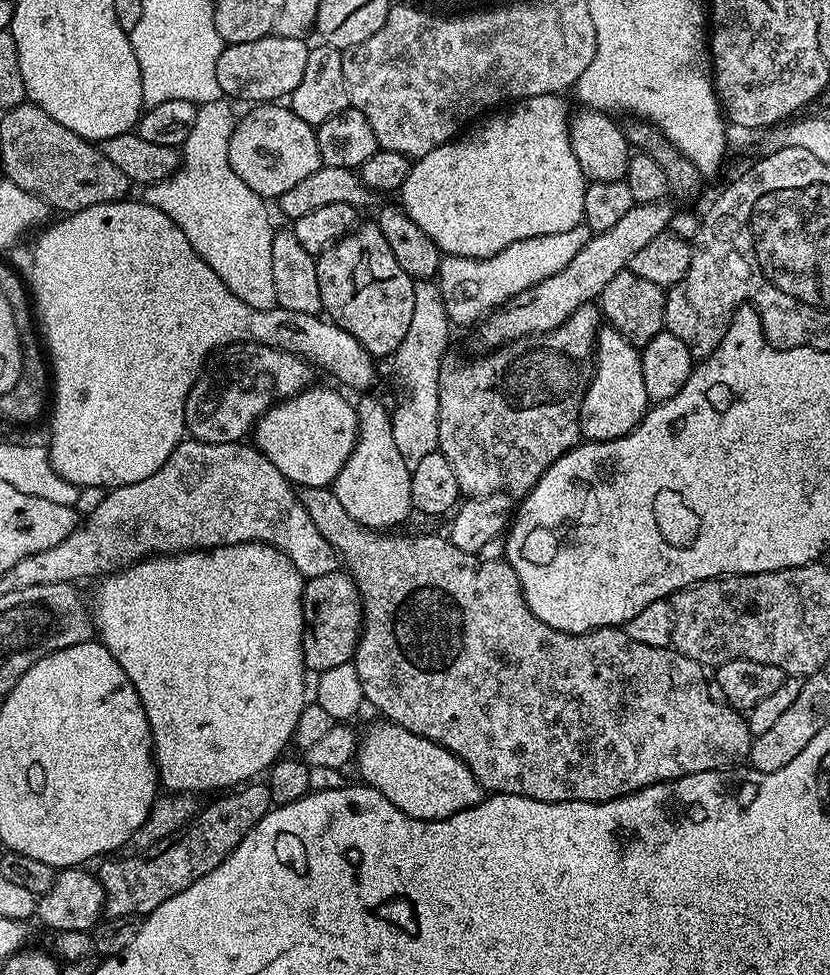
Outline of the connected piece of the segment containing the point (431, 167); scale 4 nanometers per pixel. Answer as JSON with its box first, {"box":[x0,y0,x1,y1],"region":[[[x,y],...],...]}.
{"box":[398,94,586,258],"region":[[[542,94],[513,103],[507,110],[493,111],[477,132],[465,131],[413,163],[398,200],[405,214],[434,238],[441,253],[490,258],[522,238],[563,234],[582,223],[586,181],[570,146],[570,111],[560,100],[559,95]]]}

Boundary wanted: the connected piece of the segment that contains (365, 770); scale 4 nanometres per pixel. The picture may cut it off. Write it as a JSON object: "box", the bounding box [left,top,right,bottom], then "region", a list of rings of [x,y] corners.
{"box":[358,719,486,820],"region":[[[381,719],[368,733],[363,733],[358,744],[358,764],[363,783],[377,788],[390,798],[402,814],[419,820],[447,820],[456,812],[473,808],[486,795],[486,789],[474,778],[474,774],[453,752]]]}

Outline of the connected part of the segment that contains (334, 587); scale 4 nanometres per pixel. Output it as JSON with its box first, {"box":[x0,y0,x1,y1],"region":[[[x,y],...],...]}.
{"box":[302,570,364,674],"region":[[[337,570],[330,574],[318,574],[313,580],[305,579],[302,594],[304,607],[304,666],[309,673],[319,674],[334,670],[334,666],[349,663],[355,657],[356,647],[360,641],[360,631],[364,625],[364,607],[358,586],[347,571]]]}

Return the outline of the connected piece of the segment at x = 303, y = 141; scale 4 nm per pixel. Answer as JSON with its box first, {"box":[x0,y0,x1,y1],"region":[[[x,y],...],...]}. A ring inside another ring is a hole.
{"box":[230,102,322,198],"region":[[[280,102],[258,104],[249,107],[245,116],[241,115],[230,138],[230,166],[254,194],[265,198],[279,198],[286,190],[302,182],[314,170],[322,167],[318,154],[316,128],[302,122],[291,107]]]}

